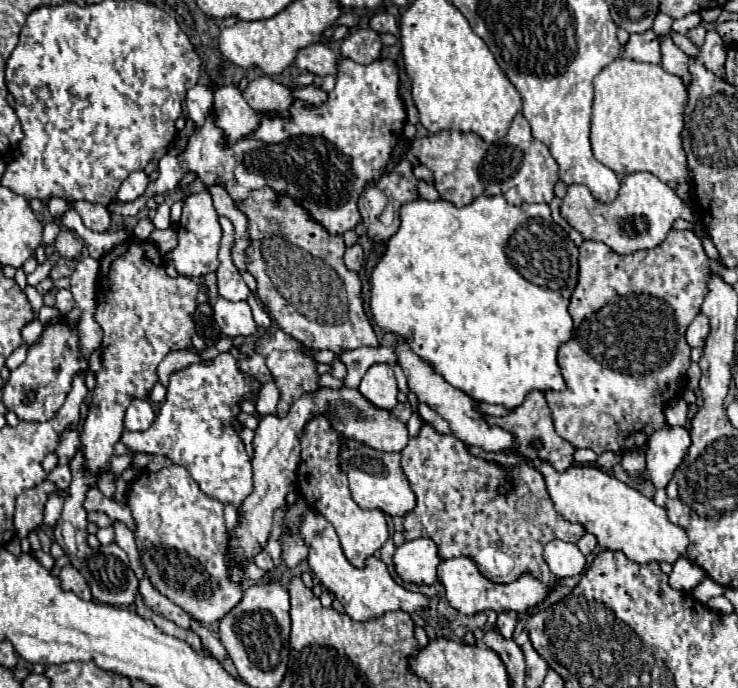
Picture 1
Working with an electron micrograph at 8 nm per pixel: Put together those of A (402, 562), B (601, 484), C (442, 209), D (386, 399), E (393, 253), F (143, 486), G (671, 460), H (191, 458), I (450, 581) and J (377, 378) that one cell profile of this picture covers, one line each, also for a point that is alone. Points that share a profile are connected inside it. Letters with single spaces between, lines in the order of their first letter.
A
B
C E
D J
F
G
H
I

